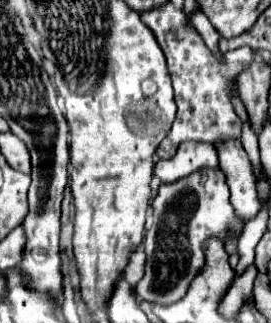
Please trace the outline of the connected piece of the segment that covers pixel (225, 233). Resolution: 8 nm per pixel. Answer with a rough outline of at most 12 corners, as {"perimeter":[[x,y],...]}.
{"perimeter":[[221,168],[161,184],[135,292],[181,300],[203,242],[239,238]]}

